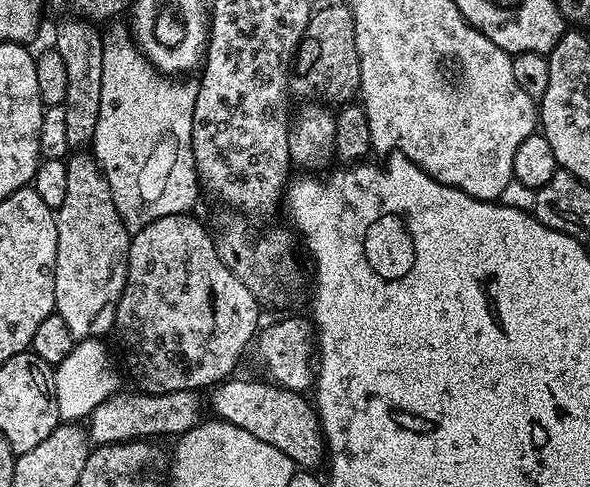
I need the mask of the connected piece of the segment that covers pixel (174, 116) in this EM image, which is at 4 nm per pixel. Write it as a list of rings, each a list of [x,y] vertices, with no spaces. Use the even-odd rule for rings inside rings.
[[[113,27],[104,33],[103,45],[103,93],[99,93],[99,113],[95,121],[95,133],[91,154],[97,166],[105,174],[115,209],[121,215],[121,222],[130,232],[136,233],[151,221],[168,215],[184,215],[190,210],[193,199],[189,195],[165,195],[169,191],[169,179],[181,171],[181,163],[188,164],[193,158],[191,125],[195,113],[197,83],[176,83],[176,78],[157,70],[141,54],[130,32]]]

